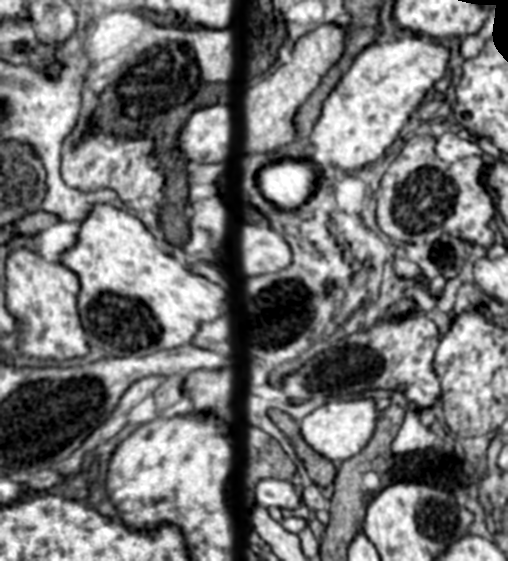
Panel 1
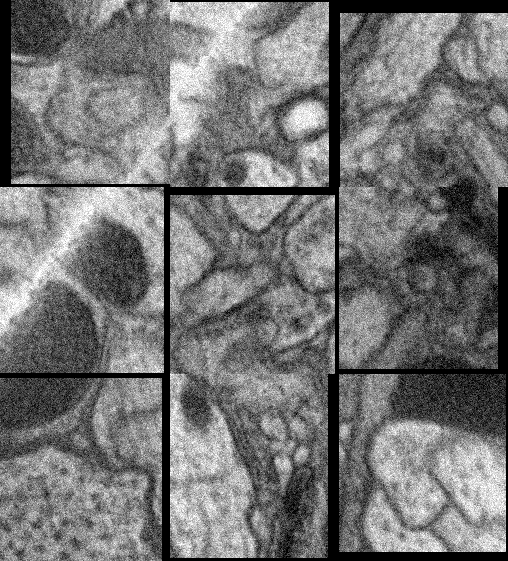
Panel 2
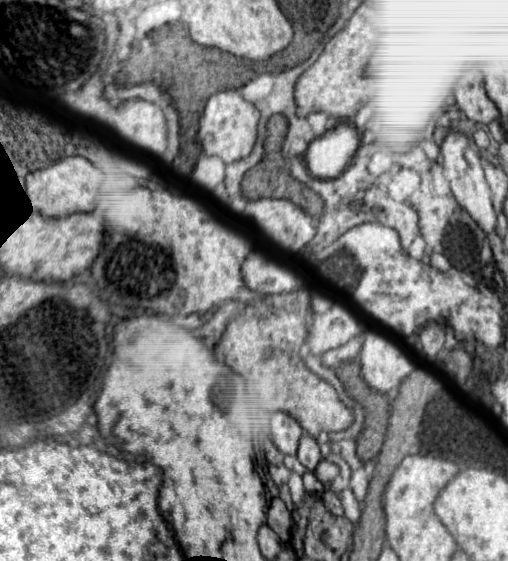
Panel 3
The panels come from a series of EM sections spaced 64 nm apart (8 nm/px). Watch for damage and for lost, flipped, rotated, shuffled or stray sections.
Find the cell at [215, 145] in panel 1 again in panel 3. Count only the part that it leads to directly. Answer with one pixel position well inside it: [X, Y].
[227, 123]

